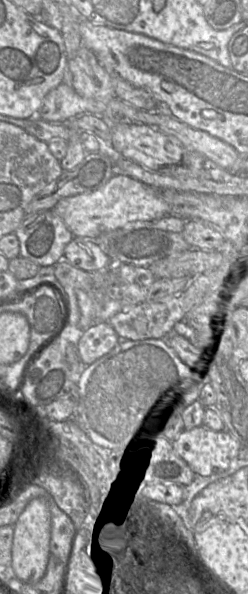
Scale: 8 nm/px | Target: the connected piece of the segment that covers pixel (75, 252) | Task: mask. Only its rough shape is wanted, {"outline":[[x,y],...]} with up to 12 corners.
{"outline":[[73,237],[62,260],[85,271],[111,263],[99,245]]}

